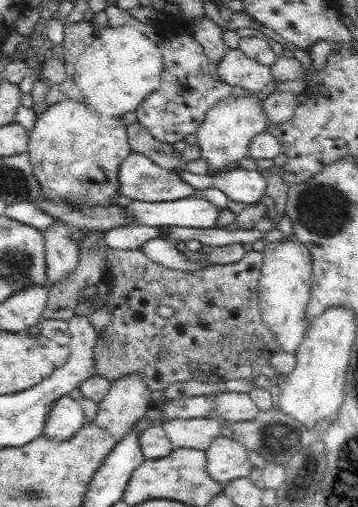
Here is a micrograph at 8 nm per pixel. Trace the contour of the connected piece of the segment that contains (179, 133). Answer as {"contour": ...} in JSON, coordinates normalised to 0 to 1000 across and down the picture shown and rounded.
{"contour":[[[466,34],[455,45],[436,45],[433,49],[444,55],[444,71],[453,75],[453,81],[439,83],[450,107],[447,172],[413,185],[411,193],[385,207],[380,235],[436,278],[483,286],[503,276],[514,276],[522,266],[547,262],[581,217],[592,215],[603,203],[640,189],[676,191],[676,187],[696,187],[698,183],[665,170],[654,176],[654,170],[592,154],[581,134],[584,116],[567,105],[564,89],[536,71],[531,45],[517,41],[514,34]]]}

